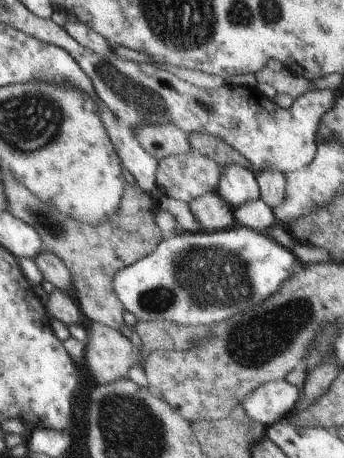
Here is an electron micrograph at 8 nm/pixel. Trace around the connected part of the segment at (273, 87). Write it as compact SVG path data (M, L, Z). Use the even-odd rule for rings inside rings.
M265 67L255 76L261 87L268 89L271 93L286 94L292 97L292 101L302 97L308 91L317 90L309 78L302 77L302 75L297 73L294 75L294 72L287 69L272 71L272 69Z

